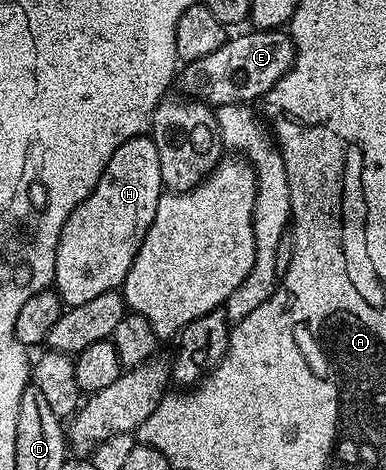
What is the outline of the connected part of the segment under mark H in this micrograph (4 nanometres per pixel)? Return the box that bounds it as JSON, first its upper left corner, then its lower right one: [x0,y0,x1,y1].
[52,136,163,307]

